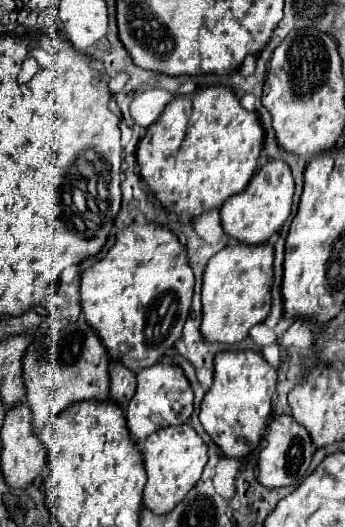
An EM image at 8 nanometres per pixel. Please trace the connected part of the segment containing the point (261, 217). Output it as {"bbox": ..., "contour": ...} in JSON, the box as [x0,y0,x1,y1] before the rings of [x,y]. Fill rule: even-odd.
{"bbox":[220,159,294,245],"contour":[[[270,159],[264,167],[260,167],[254,173],[254,177],[250,179],[248,187],[242,193],[226,199],[224,205],[220,207],[224,233],[246,245],[266,243],[288,219],[292,209],[292,195],[294,177],[290,167],[282,159]]]}

